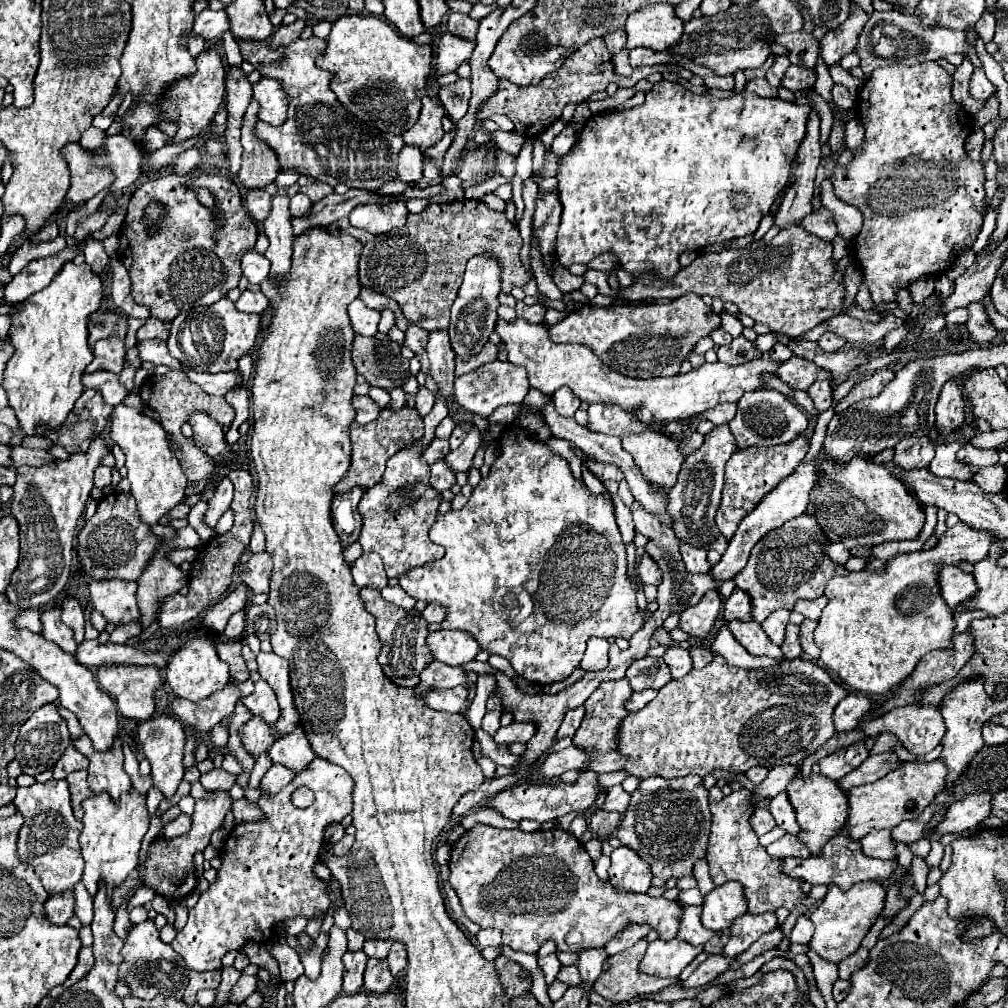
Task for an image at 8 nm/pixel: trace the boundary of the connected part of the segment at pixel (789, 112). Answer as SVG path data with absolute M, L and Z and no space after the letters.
M666 80L654 84L654 88L646 92L646 100L642 106L592 116L582 128L574 150L570 150L564 156L564 162L558 168L558 192L560 192L560 202L564 204L564 216L558 228L558 242L556 242L556 254L560 264L564 268L568 268L570 264L588 264L592 258L596 258L602 252L614 252L620 260L620 266L630 274L634 274L636 278L646 270L656 270L658 276L668 280L678 272L680 268L678 256L684 250L698 250L714 242L724 242L730 238L742 238L742 236L754 234L758 230L762 216L770 212L774 200L788 184L790 164L796 158L802 136L806 134L804 128L806 128L806 108L794 102L784 102L780 98L760 98L752 92L742 92L742 94L734 94L730 98L718 100L714 96L692 94L684 90L680 84L666 82Z

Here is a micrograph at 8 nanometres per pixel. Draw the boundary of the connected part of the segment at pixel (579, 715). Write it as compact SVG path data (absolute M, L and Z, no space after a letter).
M584 706L568 710L566 716L564 716L564 720L562 720L562 724L560 724L560 728L558 728L556 740L566 738L566 736L574 736L576 730L578 730L578 726L580 726L580 722L582 722L582 718L584 718Z

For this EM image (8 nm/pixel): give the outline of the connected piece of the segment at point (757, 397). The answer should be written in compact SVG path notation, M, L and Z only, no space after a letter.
M758 390L758 392L746 392L742 400L738 402L738 412L734 420L728 424L730 432L736 438L736 446L750 448L750 446L778 446L788 444L796 436L800 436L808 428L806 414L784 394L776 390Z

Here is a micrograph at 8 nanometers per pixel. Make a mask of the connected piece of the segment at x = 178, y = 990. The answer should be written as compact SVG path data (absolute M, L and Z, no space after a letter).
M146 920L146 922L130 928L126 946L122 948L122 956L124 956L124 962L118 972L118 978L126 980L126 984L132 990L132 996L138 996L144 1000L152 1000L158 994L168 996L168 998L178 998L178 1000L184 996L188 968L186 968L184 960L172 950L172 946L164 944L160 940L160 934L158 934L154 922Z

